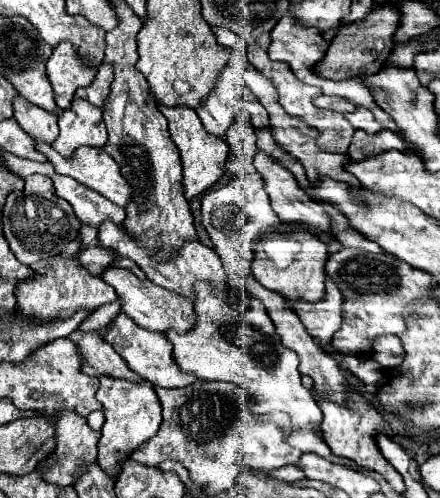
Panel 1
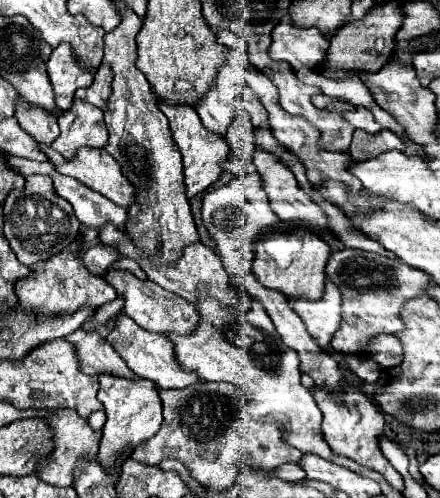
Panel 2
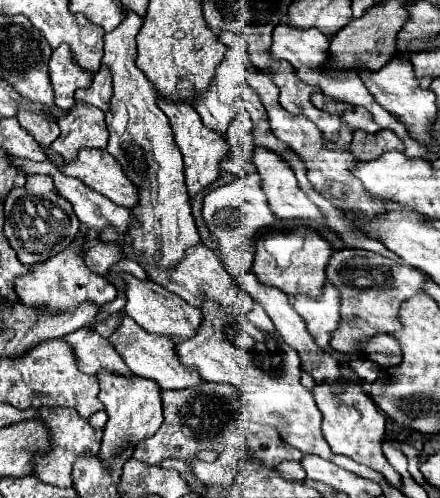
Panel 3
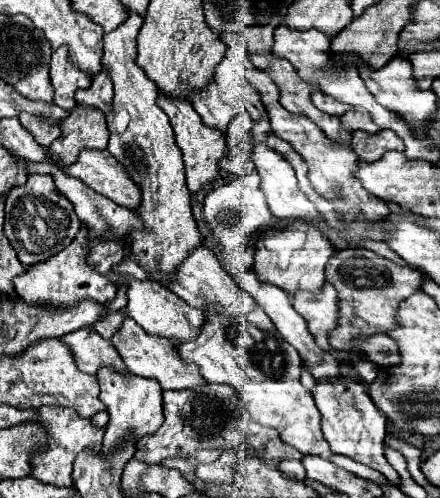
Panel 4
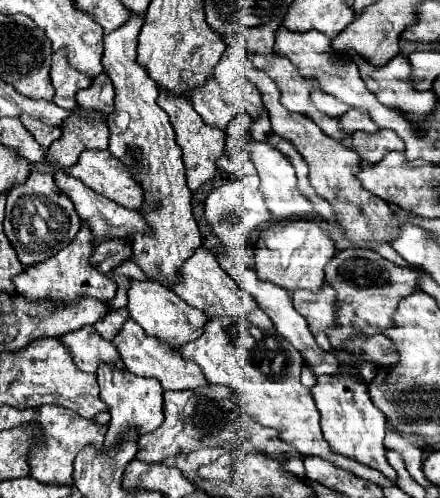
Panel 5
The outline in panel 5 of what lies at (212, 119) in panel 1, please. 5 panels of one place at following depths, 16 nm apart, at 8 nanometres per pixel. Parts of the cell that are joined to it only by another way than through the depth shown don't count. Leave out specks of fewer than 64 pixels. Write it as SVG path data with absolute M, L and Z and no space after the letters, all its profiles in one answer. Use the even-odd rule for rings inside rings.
M210 78L204 88L198 88L192 94L192 104L194 104L194 110L202 116L204 124L216 126L220 130L226 130L228 122L236 116L234 106L222 102L220 88L214 78Z

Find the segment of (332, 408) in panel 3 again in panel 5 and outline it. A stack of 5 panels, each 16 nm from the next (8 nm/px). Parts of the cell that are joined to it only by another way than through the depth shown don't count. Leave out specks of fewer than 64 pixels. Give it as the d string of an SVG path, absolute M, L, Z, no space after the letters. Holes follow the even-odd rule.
M338 374L330 378L320 376L316 386L312 388L312 396L322 414L322 432L330 448L336 454L344 454L360 464L380 470L388 480L396 482L396 472L384 456L386 416L372 404L366 384L346 374Z

